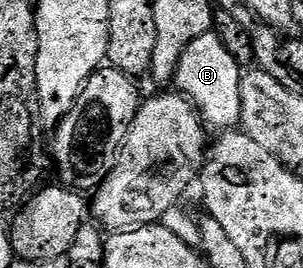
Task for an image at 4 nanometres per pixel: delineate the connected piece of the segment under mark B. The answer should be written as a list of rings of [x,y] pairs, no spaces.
[[[211,30],[205,32],[192,46],[188,46],[178,63],[178,74],[176,84],[179,84],[181,95],[187,100],[193,100],[194,107],[202,115],[202,123],[207,129],[214,128],[218,134],[225,134],[231,130],[237,129],[242,122],[242,77],[243,69],[238,66],[236,58],[232,56],[224,46],[224,42],[219,38],[217,31]]]

